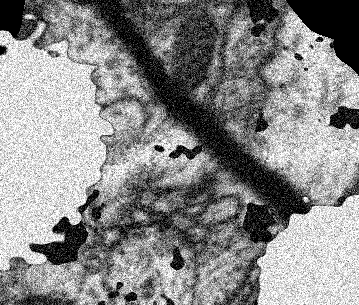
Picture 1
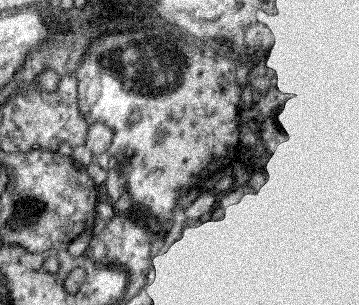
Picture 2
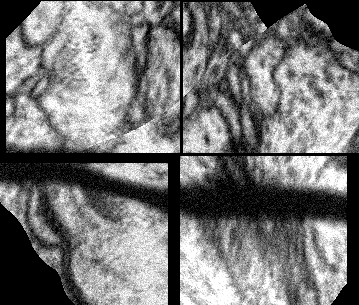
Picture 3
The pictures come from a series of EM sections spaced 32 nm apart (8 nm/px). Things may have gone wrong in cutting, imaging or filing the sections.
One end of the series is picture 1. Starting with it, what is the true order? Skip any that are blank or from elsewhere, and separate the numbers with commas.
1, 2, 3

